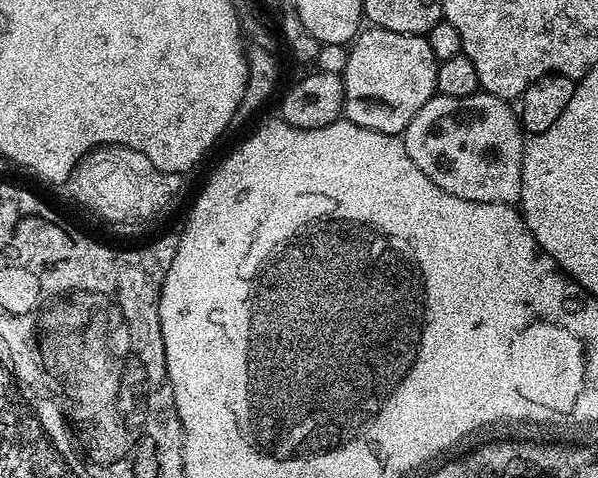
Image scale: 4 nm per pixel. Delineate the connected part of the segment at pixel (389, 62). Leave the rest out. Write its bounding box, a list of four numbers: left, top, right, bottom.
[341,28,439,135]

